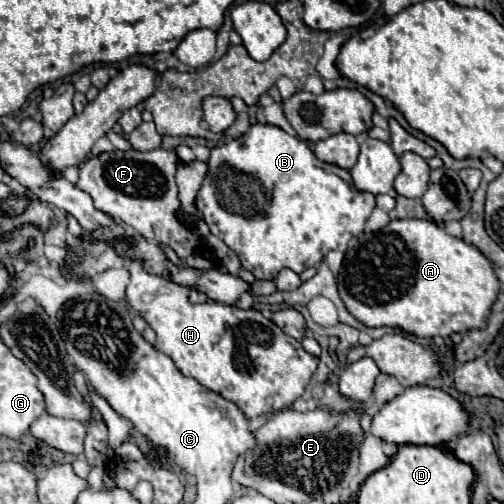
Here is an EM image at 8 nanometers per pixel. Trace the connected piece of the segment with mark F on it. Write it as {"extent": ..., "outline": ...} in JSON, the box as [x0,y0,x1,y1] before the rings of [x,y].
{"extent":[76,149,240,275],"outline":[[[154,149],[144,153],[142,151],[100,153],[84,161],[84,165],[80,167],[80,179],[76,187],[84,189],[92,197],[92,201],[96,201],[98,209],[104,209],[104,213],[112,213],[112,217],[124,221],[136,233],[148,237],[150,241],[168,245],[182,261],[188,255],[192,255],[194,249],[200,247],[210,251],[210,257],[218,265],[224,265],[230,275],[238,275],[240,273],[238,255],[210,233],[206,221],[196,219],[194,223],[186,223],[178,215],[180,199],[174,179],[178,163],[180,159],[176,151],[166,149]]]}

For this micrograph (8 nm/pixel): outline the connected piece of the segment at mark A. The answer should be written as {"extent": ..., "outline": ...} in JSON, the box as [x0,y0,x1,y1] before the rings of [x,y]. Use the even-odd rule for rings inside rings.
{"extent":[336,219,500,337],"outline":[[[394,219],[380,231],[362,233],[346,251],[336,281],[340,299],[360,323],[366,327],[400,327],[416,337],[448,337],[468,329],[482,329],[500,293],[492,263],[474,245],[448,235],[432,219]]]}

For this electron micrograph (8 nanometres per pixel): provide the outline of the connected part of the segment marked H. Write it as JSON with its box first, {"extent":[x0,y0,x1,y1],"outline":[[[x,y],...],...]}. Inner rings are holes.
{"extent":[126,261,318,419],"outline":[[[132,261],[128,271],[130,283],[126,297],[130,309],[142,315],[156,331],[158,351],[166,353],[182,375],[228,397],[244,409],[248,419],[288,409],[302,397],[318,359],[306,353],[296,339],[288,337],[258,309],[238,309],[216,301],[192,305],[188,301],[190,289],[170,283],[164,277],[148,275],[140,261]]]}

